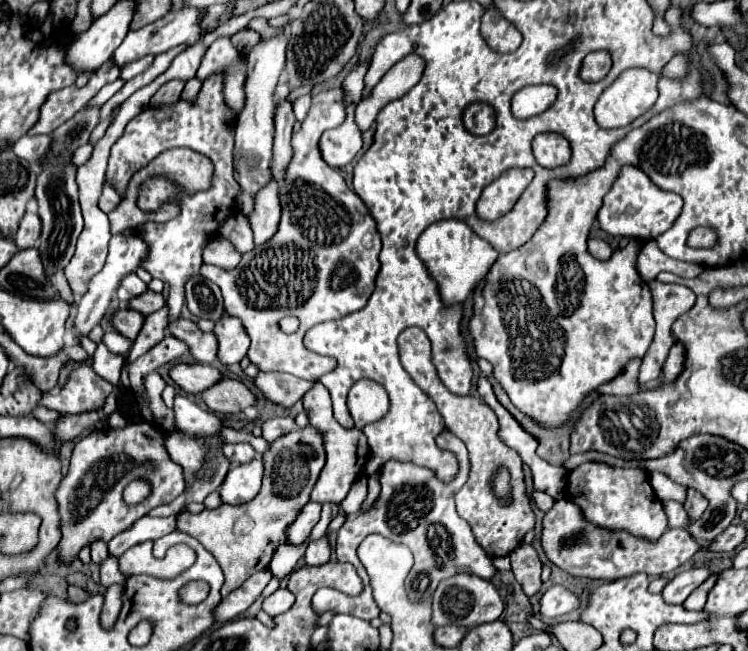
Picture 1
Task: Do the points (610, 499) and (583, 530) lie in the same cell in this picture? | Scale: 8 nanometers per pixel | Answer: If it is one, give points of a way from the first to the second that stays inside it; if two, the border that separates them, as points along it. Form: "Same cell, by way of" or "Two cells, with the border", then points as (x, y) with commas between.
Two cells, with the border (563, 497), (573, 501), (582, 508), (586, 521), (594, 522), (596, 525), (608, 529), (629, 530), (631, 534), (635, 534), (638, 537), (649, 538)

